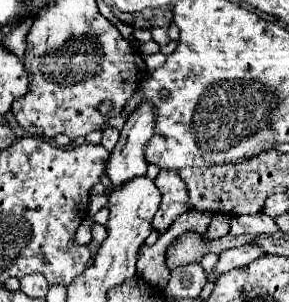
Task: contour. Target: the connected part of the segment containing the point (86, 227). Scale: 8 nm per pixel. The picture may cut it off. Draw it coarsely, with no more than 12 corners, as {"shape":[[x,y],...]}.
{"shape":[[85,219],[75,233],[75,245],[91,243],[91,219]]}

